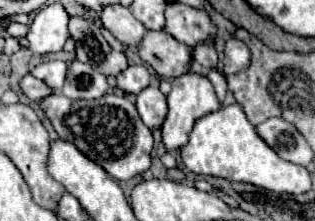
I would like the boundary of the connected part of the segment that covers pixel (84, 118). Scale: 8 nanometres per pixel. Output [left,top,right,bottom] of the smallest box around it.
[41,86,167,180]

